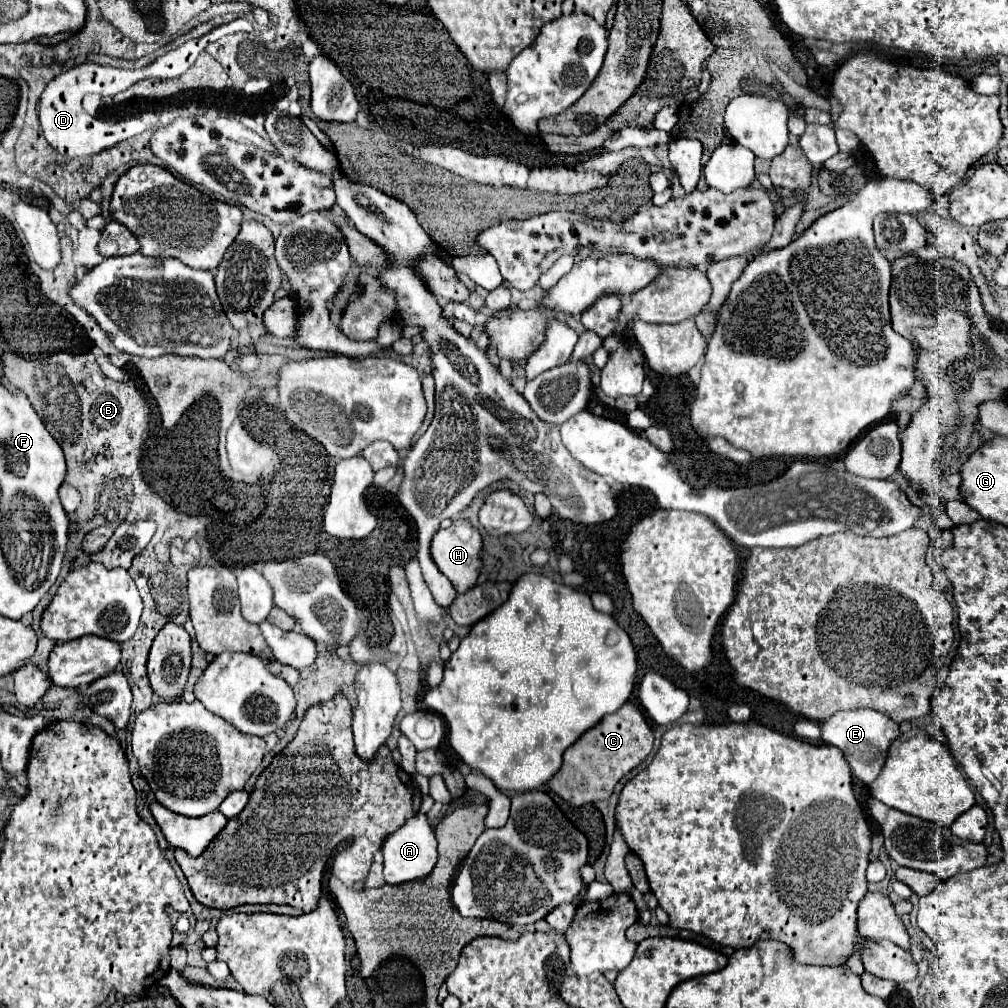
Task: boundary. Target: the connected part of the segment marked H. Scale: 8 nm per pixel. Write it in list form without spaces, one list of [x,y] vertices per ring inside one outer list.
[[[455,520],[453,526],[441,528],[433,536],[433,540],[431,540],[431,556],[433,556],[433,562],[449,578],[449,582],[453,584],[453,588],[459,594],[461,592],[467,592],[471,586],[475,586],[477,574],[481,570],[479,552],[481,552],[481,536],[479,536],[477,528],[471,526],[469,520]]]

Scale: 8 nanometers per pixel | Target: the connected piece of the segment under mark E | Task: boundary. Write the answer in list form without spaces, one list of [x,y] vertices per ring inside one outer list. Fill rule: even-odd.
[[[857,708],[857,710],[839,710],[835,712],[831,718],[825,718],[819,722],[821,728],[821,740],[825,744],[831,744],[835,748],[839,748],[845,756],[845,760],[849,762],[853,774],[865,782],[871,784],[887,758],[887,750],[891,746],[891,742],[899,736],[899,724],[893,722],[887,714],[869,710],[869,708]]]

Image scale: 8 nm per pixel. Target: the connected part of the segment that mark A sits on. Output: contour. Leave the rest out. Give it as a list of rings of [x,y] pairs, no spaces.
[[[415,814],[397,830],[391,834],[383,844],[383,856],[385,856],[385,882],[387,884],[403,884],[411,880],[419,880],[431,874],[431,870],[437,864],[437,840],[435,832],[431,830],[425,814]]]

